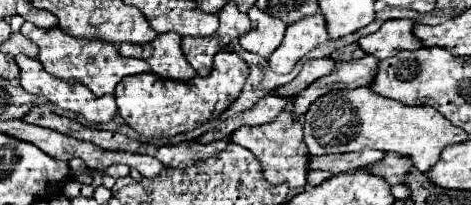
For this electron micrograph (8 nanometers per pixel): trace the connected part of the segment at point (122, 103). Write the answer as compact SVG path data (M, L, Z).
M218 52L214 56L214 68L208 76L200 78L196 76L190 82L174 82L174 80L162 80L148 74L136 74L126 76L116 86L116 104L120 116L142 136L148 138L170 138L180 132L190 132L196 126L218 118L242 92L242 86L248 76L248 64L236 54L236 52Z

